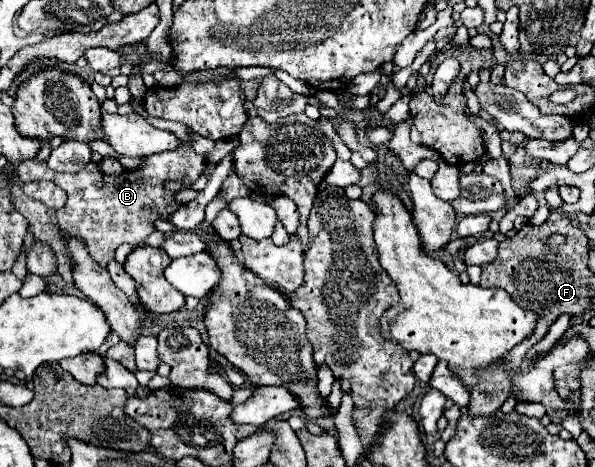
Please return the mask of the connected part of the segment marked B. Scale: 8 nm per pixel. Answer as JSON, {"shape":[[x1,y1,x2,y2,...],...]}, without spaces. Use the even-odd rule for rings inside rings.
{"shape":[[183,144,179,150,161,154,161,156,149,156,145,158,145,166,139,170,125,170,119,176,107,176,99,170,97,164,89,164,79,174,67,174,67,172,53,172,45,162,37,160,25,160,17,168,19,182,31,182,31,180,51,180,57,186,61,186,67,192,67,202,61,210,56,211,58,226,63,232,81,238,87,244,87,250,91,250,91,256,101,264,107,266,113,256,115,248,123,244,125,240,133,246,143,246,143,240,155,230,153,222,157,218,167,220,169,214,173,214,179,204,173,202,173,194,163,188,165,180,181,180,183,184,193,184,205,168,205,160,197,156,187,144]]}

